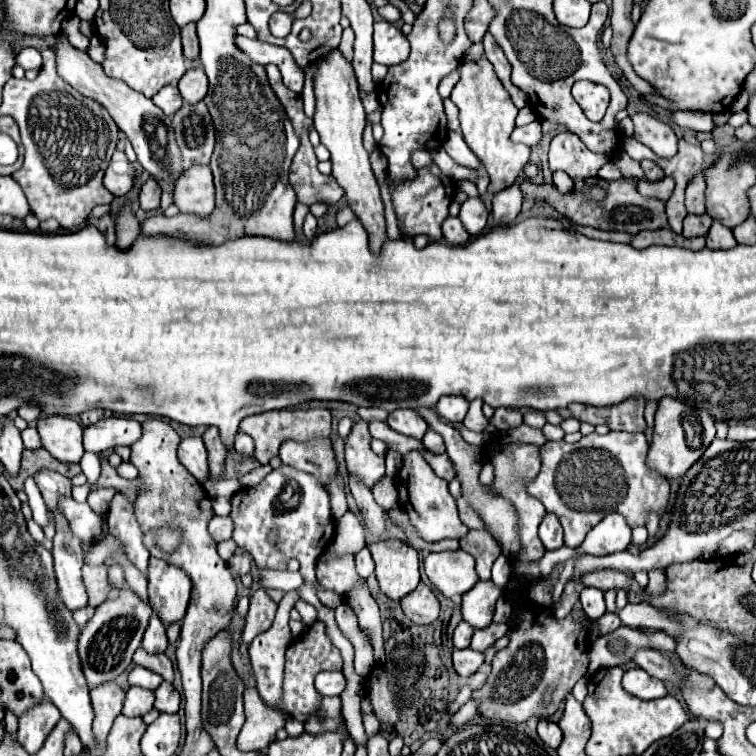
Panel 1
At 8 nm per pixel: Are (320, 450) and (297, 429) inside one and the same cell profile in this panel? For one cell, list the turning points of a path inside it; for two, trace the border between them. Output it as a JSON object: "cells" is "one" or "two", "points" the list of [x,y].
{"cells":"two","points":[[279,455],[280,446],[282,445],[282,442],[285,442],[286,440],[292,439],[297,441],[308,441],[315,438],[330,438]]}

